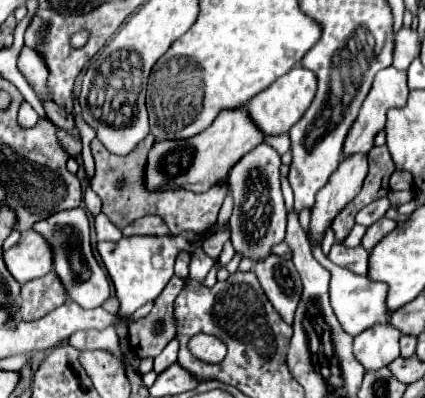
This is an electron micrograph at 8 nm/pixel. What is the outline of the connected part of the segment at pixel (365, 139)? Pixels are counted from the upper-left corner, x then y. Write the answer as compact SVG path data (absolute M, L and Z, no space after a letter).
M388 67L388 69L382 69L380 73L376 73L374 77L374 83L372 83L372 89L368 93L368 97L364 99L362 107L360 107L360 113L358 113L358 119L354 121L348 137L346 137L346 143L344 143L344 155L352 155L352 153L368 153L372 147L374 147L374 137L380 129L384 129L386 125L386 113L388 109L392 107L400 107L404 105L408 97L408 85L406 85L406 71L400 71L396 67Z

